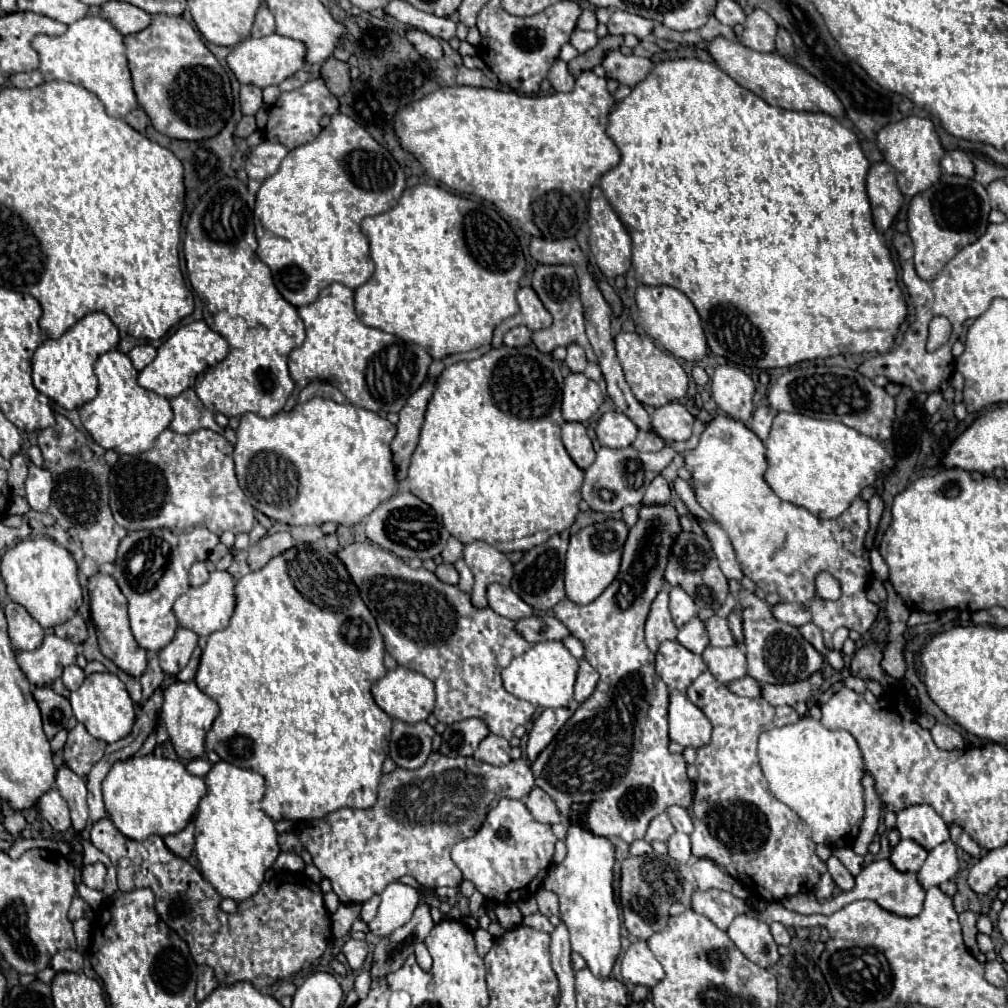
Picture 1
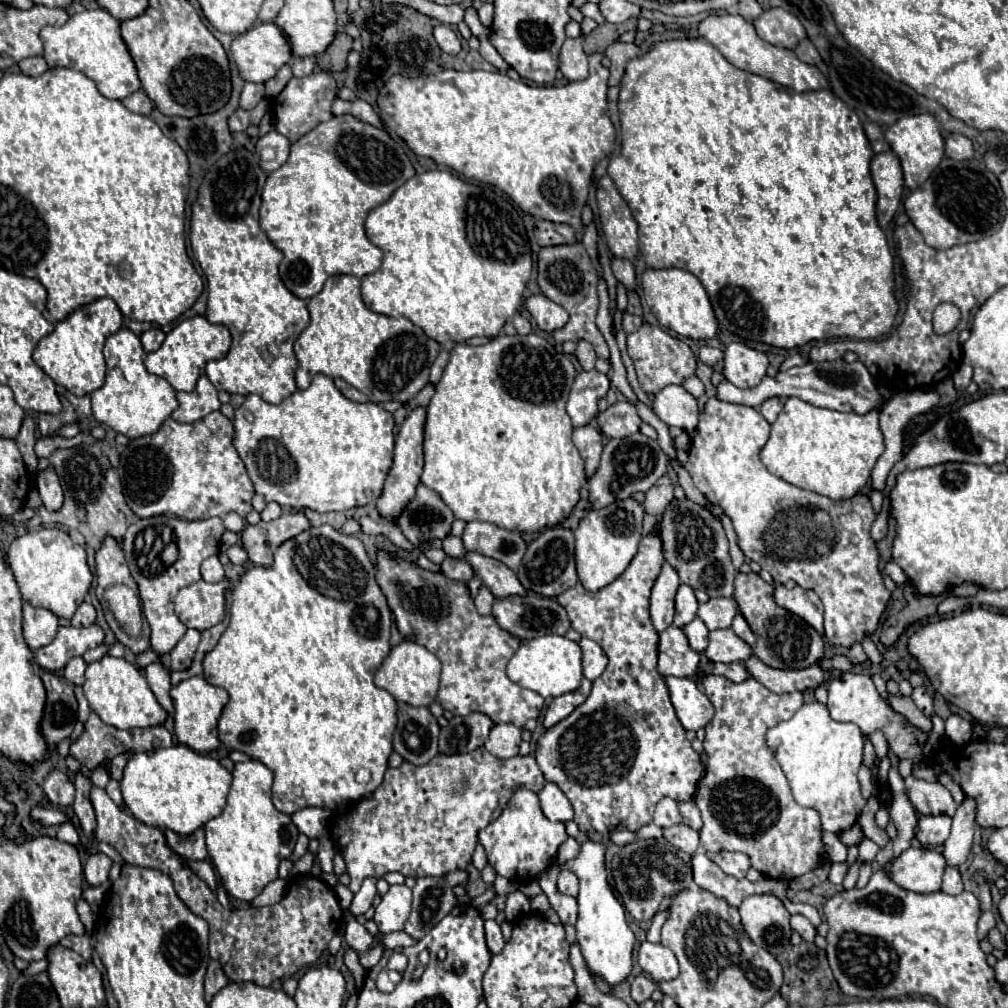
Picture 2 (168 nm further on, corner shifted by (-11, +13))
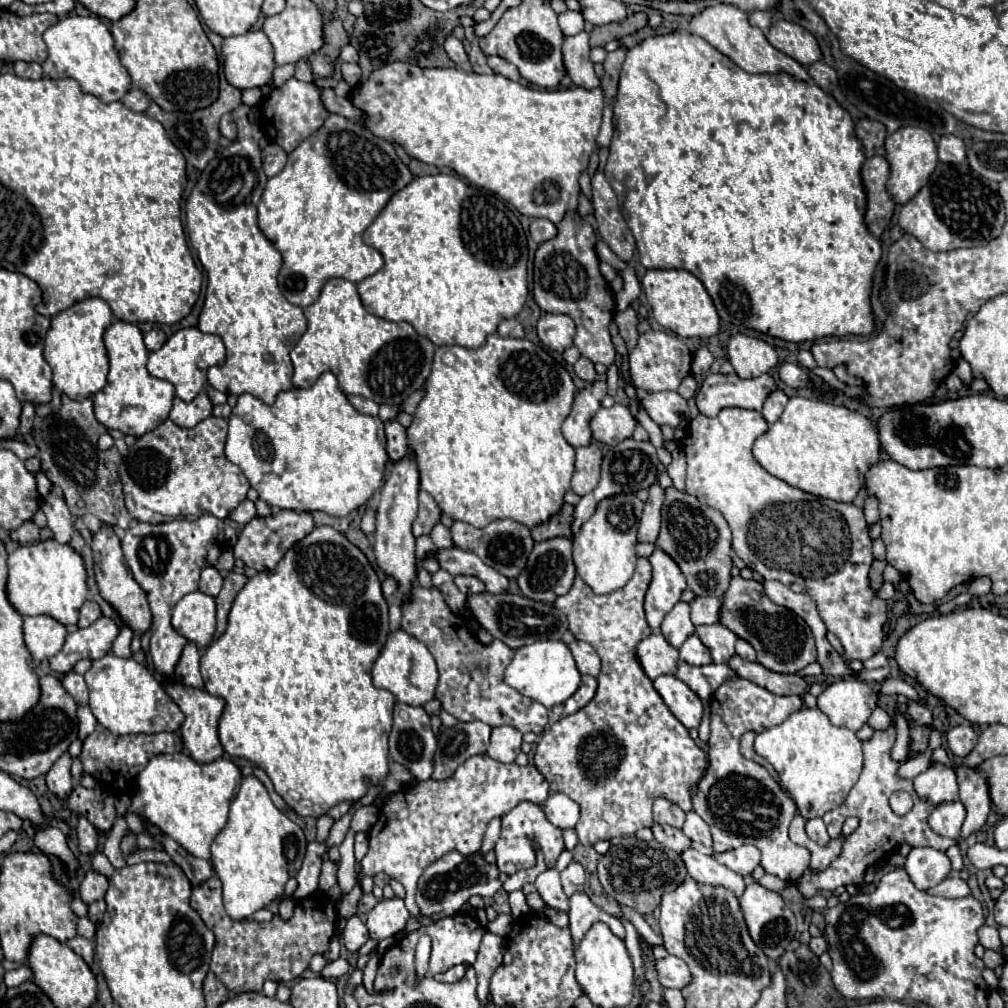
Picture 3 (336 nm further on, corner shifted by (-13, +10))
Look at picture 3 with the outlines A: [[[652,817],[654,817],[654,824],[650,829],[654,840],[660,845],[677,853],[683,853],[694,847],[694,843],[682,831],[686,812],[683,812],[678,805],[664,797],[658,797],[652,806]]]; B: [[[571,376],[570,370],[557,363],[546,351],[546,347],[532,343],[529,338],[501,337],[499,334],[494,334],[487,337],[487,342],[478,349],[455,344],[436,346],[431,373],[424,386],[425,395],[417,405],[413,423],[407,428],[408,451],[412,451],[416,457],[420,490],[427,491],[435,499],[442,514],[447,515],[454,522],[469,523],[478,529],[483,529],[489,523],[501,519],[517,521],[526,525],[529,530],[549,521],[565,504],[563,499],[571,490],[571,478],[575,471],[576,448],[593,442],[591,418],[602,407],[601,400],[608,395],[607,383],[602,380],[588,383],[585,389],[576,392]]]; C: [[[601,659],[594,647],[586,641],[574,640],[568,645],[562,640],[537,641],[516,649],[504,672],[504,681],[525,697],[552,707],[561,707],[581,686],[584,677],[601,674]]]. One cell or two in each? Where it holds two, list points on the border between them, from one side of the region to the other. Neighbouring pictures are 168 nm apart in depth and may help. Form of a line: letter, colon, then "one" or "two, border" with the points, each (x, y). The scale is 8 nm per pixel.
A: two, border (654, 824), (668, 824), (681, 829)
B: two, border (576, 392), (568, 415), (561, 426), (562, 435), (575, 448)
C: two, border (568, 645), (576, 668), (583, 678)

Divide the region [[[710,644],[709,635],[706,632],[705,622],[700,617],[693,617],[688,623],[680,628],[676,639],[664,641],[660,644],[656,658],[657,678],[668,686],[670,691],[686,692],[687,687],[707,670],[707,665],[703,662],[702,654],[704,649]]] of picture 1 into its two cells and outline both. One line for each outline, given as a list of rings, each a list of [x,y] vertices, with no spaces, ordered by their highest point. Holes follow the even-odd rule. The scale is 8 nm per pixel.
[[[697,616],[680,628],[676,639],[689,651],[699,654],[703,653],[704,649],[710,644],[705,622]]]
[[[677,639],[661,643],[655,658],[657,678],[670,691],[686,692],[687,687],[707,670],[702,654],[689,651]]]

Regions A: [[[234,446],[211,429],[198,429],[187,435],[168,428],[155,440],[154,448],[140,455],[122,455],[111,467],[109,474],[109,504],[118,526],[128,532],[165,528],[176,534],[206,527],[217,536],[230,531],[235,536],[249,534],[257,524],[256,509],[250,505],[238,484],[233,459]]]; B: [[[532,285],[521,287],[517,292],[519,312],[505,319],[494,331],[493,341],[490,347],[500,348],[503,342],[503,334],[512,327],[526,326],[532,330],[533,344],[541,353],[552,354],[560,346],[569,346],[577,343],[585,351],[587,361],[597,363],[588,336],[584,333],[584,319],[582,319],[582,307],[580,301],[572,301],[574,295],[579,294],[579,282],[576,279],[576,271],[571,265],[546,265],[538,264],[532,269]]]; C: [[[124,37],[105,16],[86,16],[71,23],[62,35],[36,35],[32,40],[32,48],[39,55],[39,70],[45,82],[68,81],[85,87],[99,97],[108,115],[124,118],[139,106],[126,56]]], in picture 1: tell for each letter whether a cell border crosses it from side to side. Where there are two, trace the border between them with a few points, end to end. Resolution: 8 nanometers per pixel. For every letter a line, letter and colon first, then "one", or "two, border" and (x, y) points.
A: one
B: two, border (531, 285), (551, 316), (549, 325), (532, 331)
C: one

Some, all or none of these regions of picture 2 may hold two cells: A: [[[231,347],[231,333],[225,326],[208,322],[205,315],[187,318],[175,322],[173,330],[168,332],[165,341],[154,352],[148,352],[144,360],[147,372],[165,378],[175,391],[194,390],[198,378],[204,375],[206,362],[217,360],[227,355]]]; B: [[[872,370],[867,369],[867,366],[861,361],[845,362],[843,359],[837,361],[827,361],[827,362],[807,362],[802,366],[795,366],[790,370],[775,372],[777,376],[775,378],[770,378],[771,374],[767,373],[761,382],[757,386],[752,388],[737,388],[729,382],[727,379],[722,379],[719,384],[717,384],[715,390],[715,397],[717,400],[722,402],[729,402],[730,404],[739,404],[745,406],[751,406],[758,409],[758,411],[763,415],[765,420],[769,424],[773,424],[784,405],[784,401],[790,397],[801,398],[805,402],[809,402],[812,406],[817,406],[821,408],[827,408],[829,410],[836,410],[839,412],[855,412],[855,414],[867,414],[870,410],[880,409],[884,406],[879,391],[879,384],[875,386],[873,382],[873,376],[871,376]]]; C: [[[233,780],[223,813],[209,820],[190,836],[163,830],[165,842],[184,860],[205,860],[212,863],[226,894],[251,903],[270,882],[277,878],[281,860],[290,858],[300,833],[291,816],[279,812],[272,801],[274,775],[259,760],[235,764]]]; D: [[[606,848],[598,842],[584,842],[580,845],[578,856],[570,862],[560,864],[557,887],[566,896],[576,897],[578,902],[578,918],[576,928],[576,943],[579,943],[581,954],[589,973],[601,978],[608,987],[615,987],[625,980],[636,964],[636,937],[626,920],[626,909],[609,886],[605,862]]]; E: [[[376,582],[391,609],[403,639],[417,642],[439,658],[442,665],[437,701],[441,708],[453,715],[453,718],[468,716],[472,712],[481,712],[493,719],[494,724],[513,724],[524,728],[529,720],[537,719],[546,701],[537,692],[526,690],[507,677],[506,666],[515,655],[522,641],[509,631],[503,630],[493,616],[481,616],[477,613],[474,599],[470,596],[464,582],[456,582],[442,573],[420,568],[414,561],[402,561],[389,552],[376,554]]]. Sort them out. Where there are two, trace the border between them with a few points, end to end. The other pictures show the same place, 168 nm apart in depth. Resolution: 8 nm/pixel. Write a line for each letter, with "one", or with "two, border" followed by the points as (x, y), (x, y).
A: one
B: two, border (784, 400), (777, 396), (769, 397), (757, 408)
C: two, border (204, 827), (205, 845), (209, 859)
D: two, border (560, 869), (570, 869), (575, 874), (579, 885), (577, 896)
E: one

